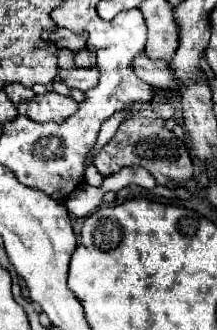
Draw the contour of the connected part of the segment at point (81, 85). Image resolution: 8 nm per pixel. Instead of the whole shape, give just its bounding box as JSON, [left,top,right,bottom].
[58,67,98,91]

